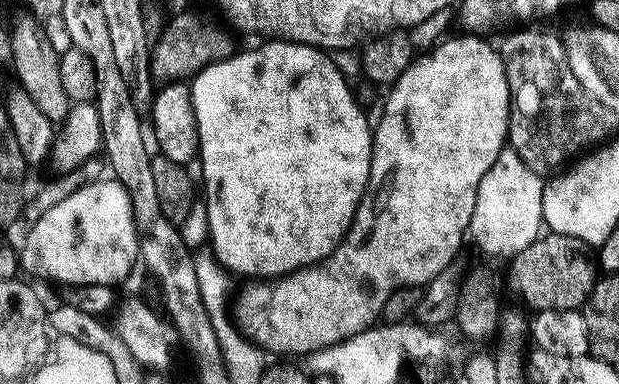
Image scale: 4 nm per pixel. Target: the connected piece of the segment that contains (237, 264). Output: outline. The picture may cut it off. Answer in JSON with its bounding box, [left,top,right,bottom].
[190,45,373,279]

